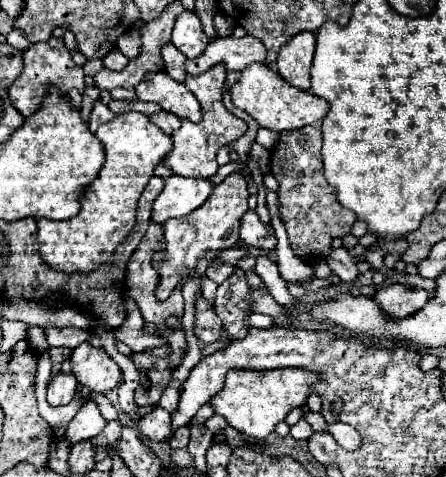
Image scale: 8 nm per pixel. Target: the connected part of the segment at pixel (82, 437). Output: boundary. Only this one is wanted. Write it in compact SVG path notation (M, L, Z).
M88 399L80 407L76 417L70 421L70 425L66 429L66 439L70 441L70 445L86 441L86 439L92 439L104 429L104 425L106 425L106 421L102 419L96 403L92 399Z

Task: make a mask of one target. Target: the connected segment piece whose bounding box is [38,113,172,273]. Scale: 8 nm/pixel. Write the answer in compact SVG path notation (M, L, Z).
M144 113L116 115L98 127L96 137L104 145L106 161L98 177L84 189L80 213L68 221L38 219L40 255L50 267L64 273L96 269L114 253L136 223L136 203L154 175L154 167L172 151L172 139L152 125Z

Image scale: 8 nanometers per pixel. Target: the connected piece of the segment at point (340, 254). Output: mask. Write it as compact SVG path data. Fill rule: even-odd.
M340 247L340 249L334 249L330 255L328 255L328 267L332 269L332 273L336 273L342 281L346 281L346 283L354 283L356 279L358 279L358 267L356 267L356 263L352 261L352 257L350 257L350 253L344 249L344 247Z

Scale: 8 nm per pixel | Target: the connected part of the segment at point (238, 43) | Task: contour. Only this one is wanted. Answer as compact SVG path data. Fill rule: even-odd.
M218 37L208 43L204 53L196 59L186 59L188 75L198 75L210 67L224 63L226 71L244 71L250 63L266 63L266 49L254 37Z

